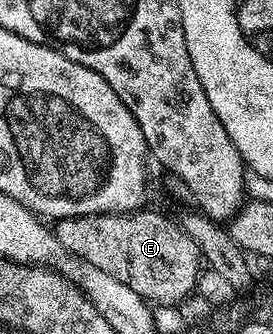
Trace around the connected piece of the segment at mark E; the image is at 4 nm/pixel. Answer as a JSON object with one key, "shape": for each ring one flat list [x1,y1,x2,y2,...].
{"shape":[[135,210,108,212,105,216,67,216,53,225,54,237,66,252,112,274,124,286,132,286,151,305,178,306,198,286,200,249,177,219,169,220,158,212]]}

